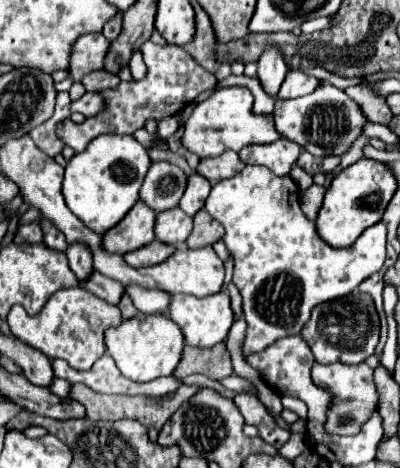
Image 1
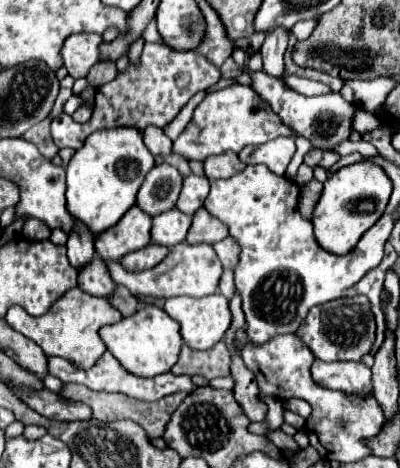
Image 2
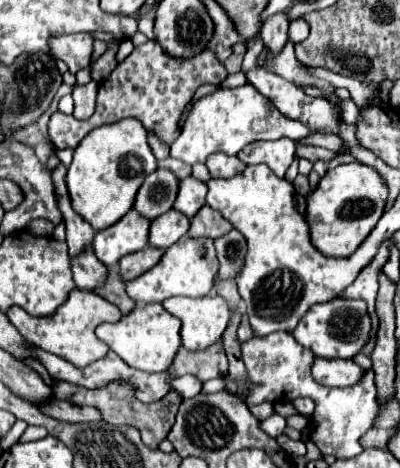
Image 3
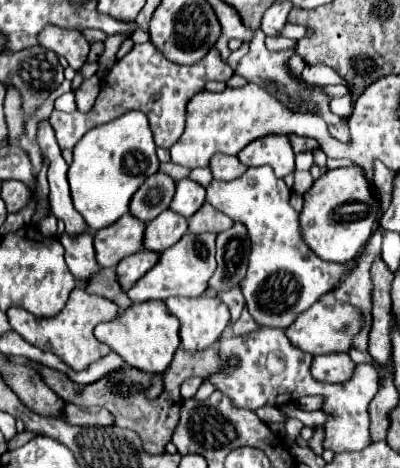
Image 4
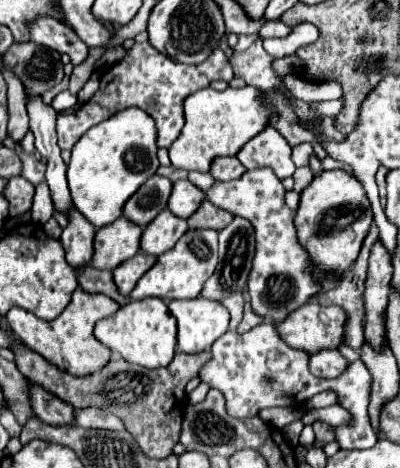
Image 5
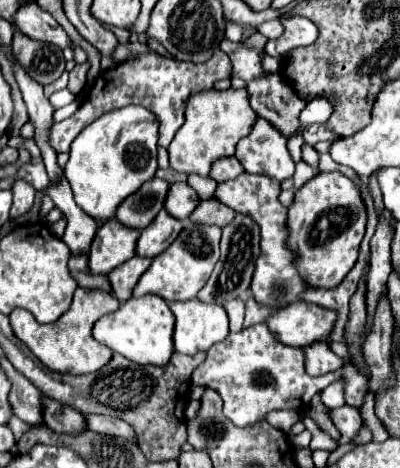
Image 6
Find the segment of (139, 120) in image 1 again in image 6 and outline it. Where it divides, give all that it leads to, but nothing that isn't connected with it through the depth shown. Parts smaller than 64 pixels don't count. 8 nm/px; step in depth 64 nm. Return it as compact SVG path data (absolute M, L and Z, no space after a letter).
M148 50L144 54L138 54L134 60L126 60L110 70L100 72L100 76L96 78L94 86L88 90L88 94L84 96L80 108L66 120L56 122L52 126L52 134L50 134L50 144L56 152L68 152L72 140L88 126L92 124L96 118L100 118L102 114L116 110L116 108L124 108L128 104L138 104L148 108L160 122L160 140L158 146L168 148L168 144L172 142L174 134L180 130L180 126L184 124L184 108L186 108L186 100L202 90L210 90L212 84L216 80L222 78L230 78L232 74L232 64L228 54L224 54L222 50L216 50L214 56L208 62L202 64L192 64L192 62L176 62L172 58L160 56L154 50Z

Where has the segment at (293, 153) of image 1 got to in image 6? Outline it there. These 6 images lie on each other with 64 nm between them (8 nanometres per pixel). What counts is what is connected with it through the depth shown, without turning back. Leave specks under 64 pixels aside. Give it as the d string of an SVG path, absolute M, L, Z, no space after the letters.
M258 118L250 136L238 142L236 158L246 172L268 174L276 180L292 178L294 162L286 148L286 138L264 118Z

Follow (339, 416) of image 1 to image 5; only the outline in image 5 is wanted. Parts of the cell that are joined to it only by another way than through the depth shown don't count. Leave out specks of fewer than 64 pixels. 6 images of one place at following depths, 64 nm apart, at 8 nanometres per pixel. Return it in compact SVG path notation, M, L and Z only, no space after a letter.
M324 350L310 356L310 372L318 378L334 378L348 368L348 360L338 350Z

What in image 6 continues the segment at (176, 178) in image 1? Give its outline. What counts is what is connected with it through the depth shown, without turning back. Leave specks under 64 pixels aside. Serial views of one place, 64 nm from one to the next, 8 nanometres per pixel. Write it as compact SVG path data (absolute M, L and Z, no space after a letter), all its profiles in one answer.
M160 178L148 180L148 184L144 184L140 190L136 190L120 204L116 218L130 228L138 228L138 230L146 228L164 208L168 188L170 184L166 180Z

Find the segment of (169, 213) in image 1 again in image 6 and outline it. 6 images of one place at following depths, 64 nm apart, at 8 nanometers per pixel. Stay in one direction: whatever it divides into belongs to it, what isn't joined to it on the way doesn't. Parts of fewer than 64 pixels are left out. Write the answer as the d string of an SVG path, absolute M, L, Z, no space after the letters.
M160 210L158 216L152 220L152 224L148 224L142 230L138 238L136 254L154 258L162 254L178 238L180 232L182 232L182 222L178 218L172 218L166 210Z

